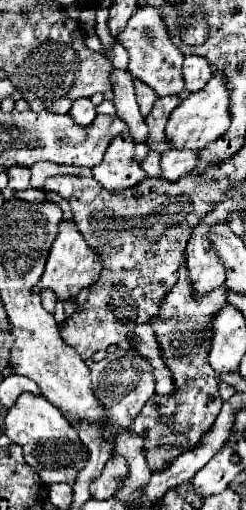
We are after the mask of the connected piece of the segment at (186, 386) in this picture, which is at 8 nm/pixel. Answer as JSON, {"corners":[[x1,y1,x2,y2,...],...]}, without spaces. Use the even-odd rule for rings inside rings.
{"corners":[[182,264,180,278,170,292,170,296,162,302,160,318,176,320,176,326,162,326,168,330,154,330,158,342,162,344,162,354,168,368,174,374,176,394,174,396,158,396,154,394,138,418,132,422,134,432,142,432,146,436,146,460,150,460,150,468,162,468,166,460,172,460,182,452,182,444,196,444,206,432,212,428,216,416,222,408,222,398,218,394,218,378,216,372,208,364,208,346,210,346,210,316,226,304,224,288,216,288,210,296,202,296,202,300,190,300,190,288,186,288,186,268],[166,418,166,426,160,420]]}

